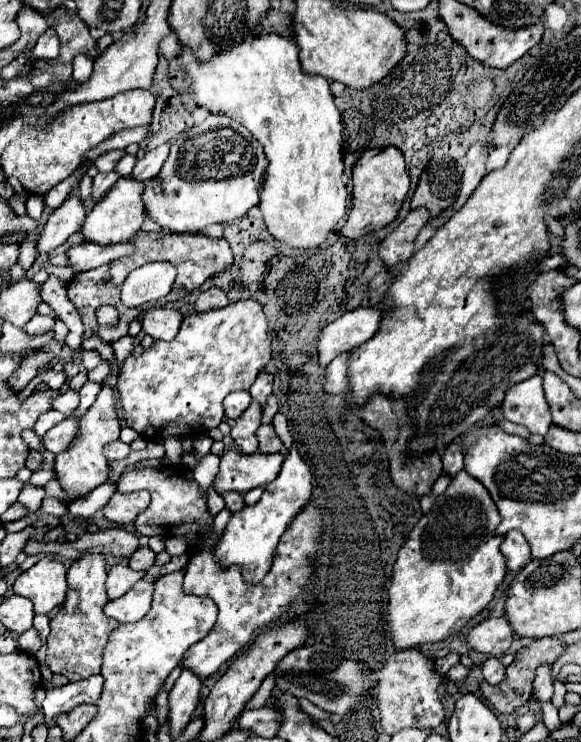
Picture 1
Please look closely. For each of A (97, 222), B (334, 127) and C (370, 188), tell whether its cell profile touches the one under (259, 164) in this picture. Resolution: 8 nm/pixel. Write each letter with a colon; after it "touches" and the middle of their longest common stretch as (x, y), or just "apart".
A: touches (143, 191)
B: touches (256, 139)
C: apart

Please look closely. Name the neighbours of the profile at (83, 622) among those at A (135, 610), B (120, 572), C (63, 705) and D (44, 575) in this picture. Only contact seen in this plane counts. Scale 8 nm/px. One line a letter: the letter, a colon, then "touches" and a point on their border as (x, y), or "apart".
A: touches (108, 615)
B: touches (104, 584)
C: touches (84, 678)
D: touches (67, 586)

